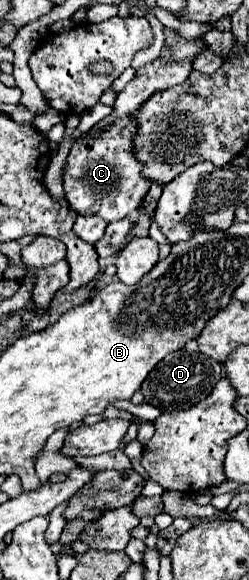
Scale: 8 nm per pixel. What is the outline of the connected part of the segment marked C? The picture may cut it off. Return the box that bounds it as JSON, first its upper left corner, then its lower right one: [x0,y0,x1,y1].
[63,114,153,222]

